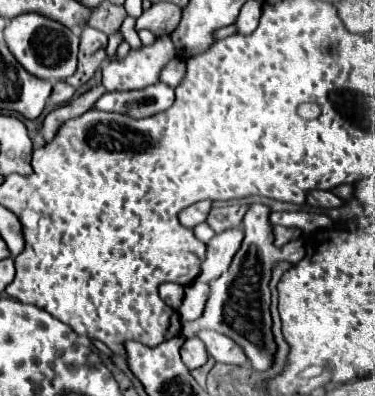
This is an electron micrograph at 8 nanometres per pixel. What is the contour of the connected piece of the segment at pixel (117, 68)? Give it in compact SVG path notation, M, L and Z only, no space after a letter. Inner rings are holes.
M164 34L152 46L130 50L124 60L104 62L106 66L102 66L102 84L108 90L144 88L146 84L158 82L162 66L170 62L174 56L176 56L174 42L170 34Z

